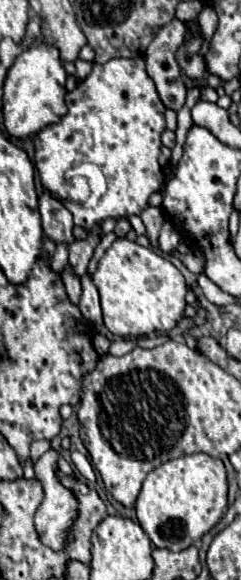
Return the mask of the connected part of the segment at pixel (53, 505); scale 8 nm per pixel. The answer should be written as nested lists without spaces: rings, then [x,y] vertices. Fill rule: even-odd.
[[[49,449],[35,463],[35,477],[43,483],[45,499],[35,513],[35,529],[41,541],[51,549],[61,549],[65,543],[65,531],[77,515],[77,501],[69,489],[57,479],[59,453]]]

